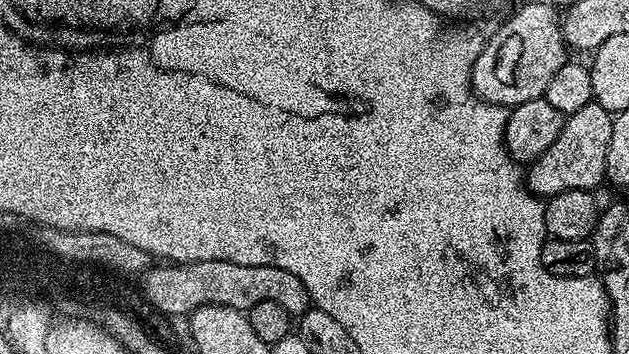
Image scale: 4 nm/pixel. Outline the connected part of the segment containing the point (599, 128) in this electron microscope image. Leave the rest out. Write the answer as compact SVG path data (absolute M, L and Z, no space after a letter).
M591 101L578 112L563 119L561 136L541 152L541 156L530 163L525 170L525 185L532 194L546 200L555 194L570 190L589 190L604 185L607 176L609 140L613 136L612 111L601 108L601 104Z

